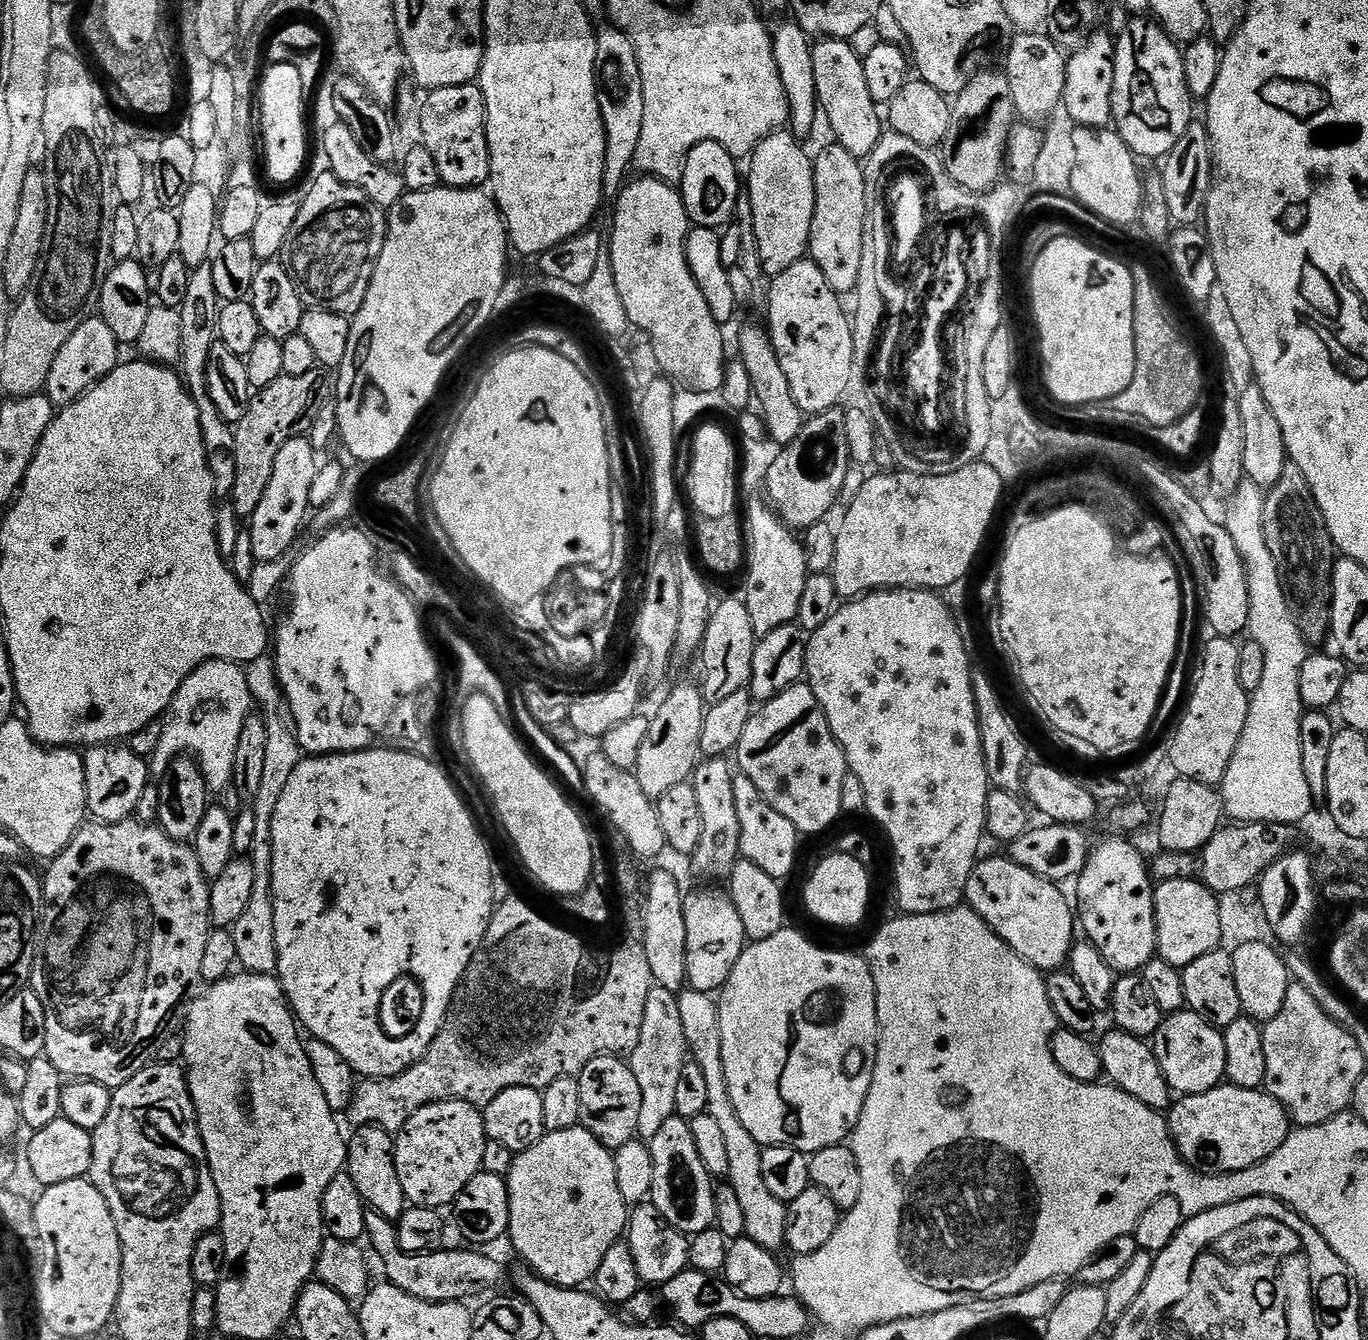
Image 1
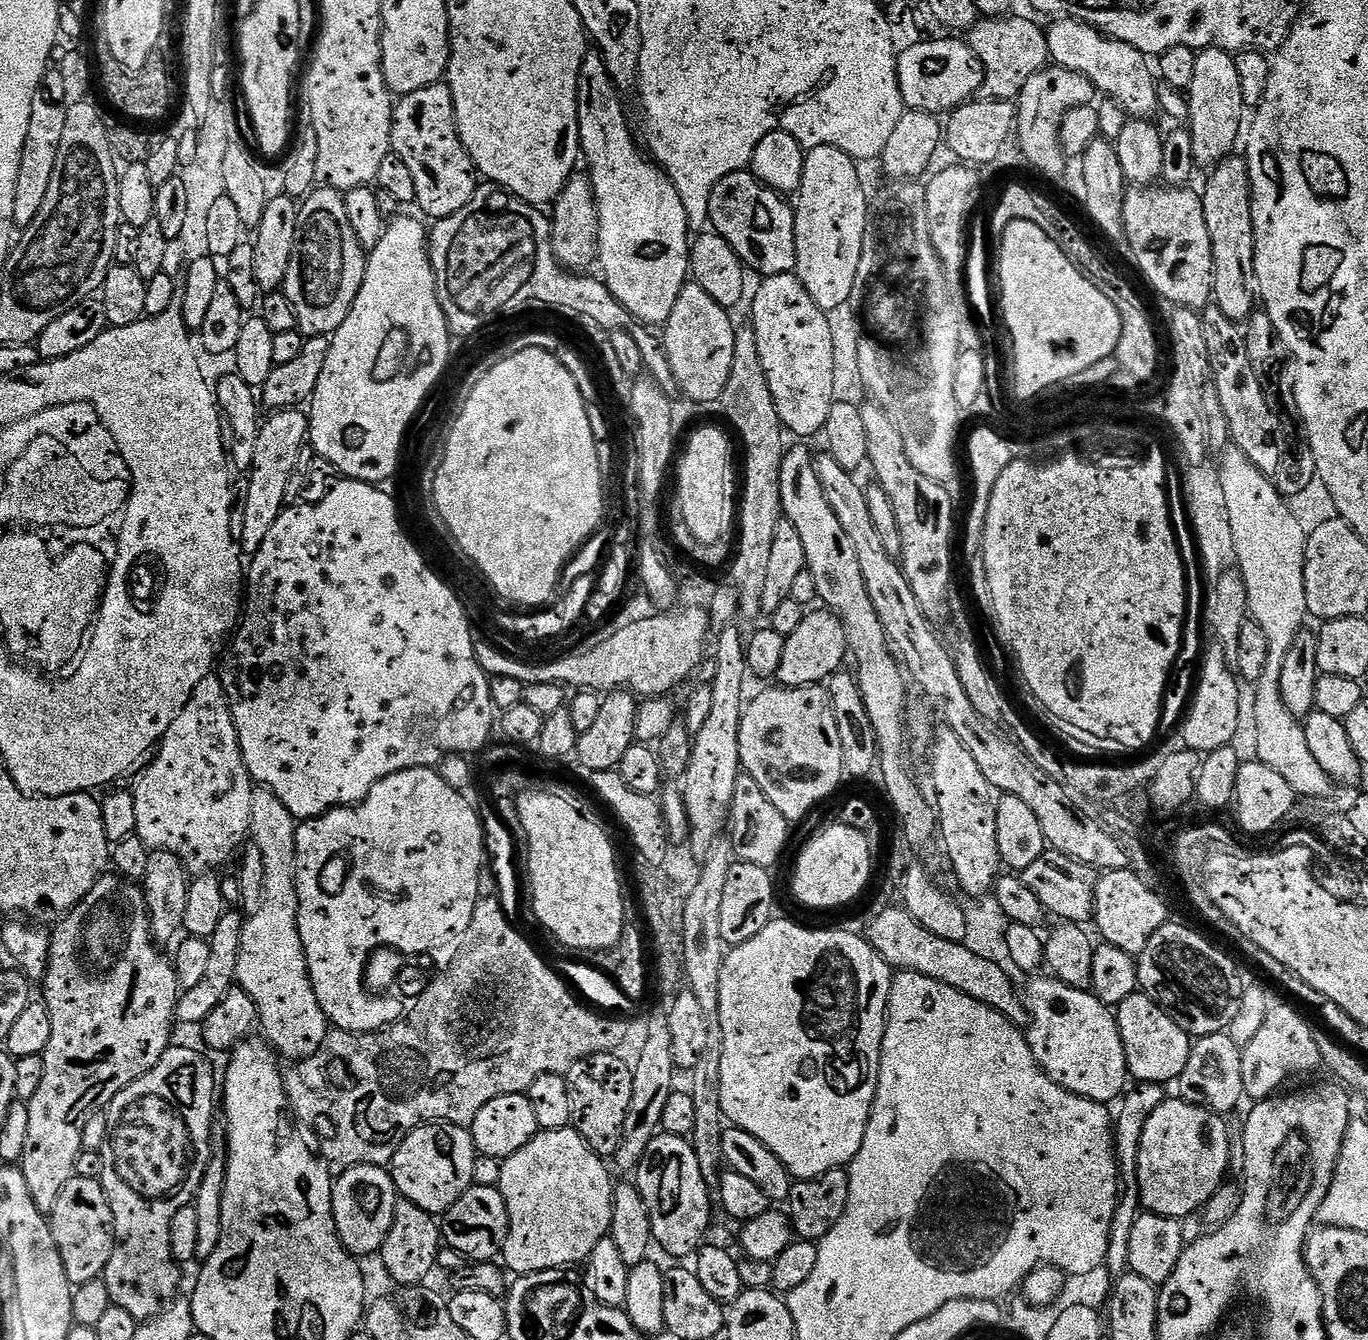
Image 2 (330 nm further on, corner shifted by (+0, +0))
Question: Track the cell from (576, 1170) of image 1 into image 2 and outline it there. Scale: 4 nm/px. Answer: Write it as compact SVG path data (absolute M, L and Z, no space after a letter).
M569 1126L562 1130L543 1130L537 1132L536 1136L526 1142L526 1146L522 1146L522 1150L518 1150L518 1154L514 1154L510 1159L502 1163L502 1178L498 1185L502 1198L506 1202L506 1210L508 1211L508 1237L504 1243L504 1251L502 1253L503 1267L512 1274L523 1274L525 1272L541 1272L542 1270L554 1270L555 1268L568 1268L572 1264L583 1265L588 1259L590 1250L594 1250L594 1246L598 1246L598 1242L602 1242L602 1238L609 1235L612 1226L612 1190L614 1187L614 1179L608 1173L605 1161L595 1150L582 1139L576 1129Z

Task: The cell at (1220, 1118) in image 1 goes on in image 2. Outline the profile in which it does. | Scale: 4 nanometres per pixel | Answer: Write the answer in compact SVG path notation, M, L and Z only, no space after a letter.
M1165 1098L1162 1106L1150 1114L1146 1130L1142 1130L1142 1146L1138 1150L1138 1186L1143 1211L1153 1212L1171 1220L1183 1221L1199 1213L1214 1193L1225 1183L1228 1163L1232 1160L1232 1140L1223 1115L1209 1108L1199 1108L1179 1098Z

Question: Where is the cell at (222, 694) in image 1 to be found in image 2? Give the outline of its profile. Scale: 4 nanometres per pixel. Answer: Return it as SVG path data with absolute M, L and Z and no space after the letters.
M209 674L202 682L198 682L198 686L194 686L190 702L186 702L182 714L170 722L170 730L166 730L154 755L135 776L136 781L130 786L137 819L135 835L150 850L174 854L190 874L208 874L220 870L216 868L222 867L232 855L232 859L237 855L252 831L250 798L254 781L244 765L234 718L230 714L226 690L219 675Z

